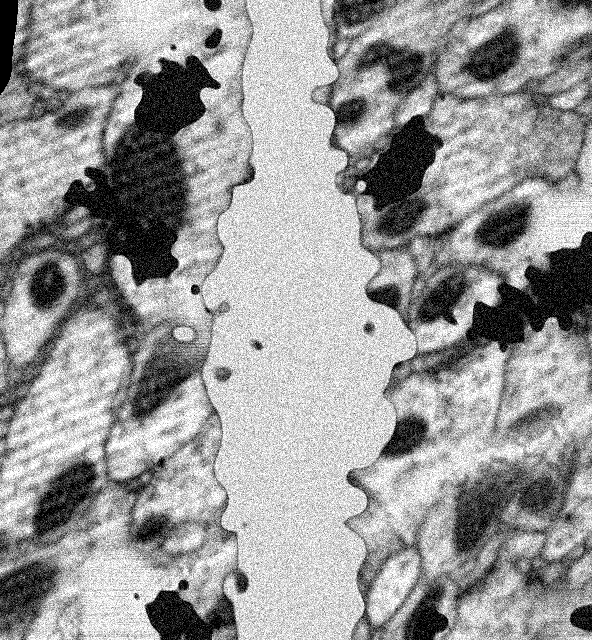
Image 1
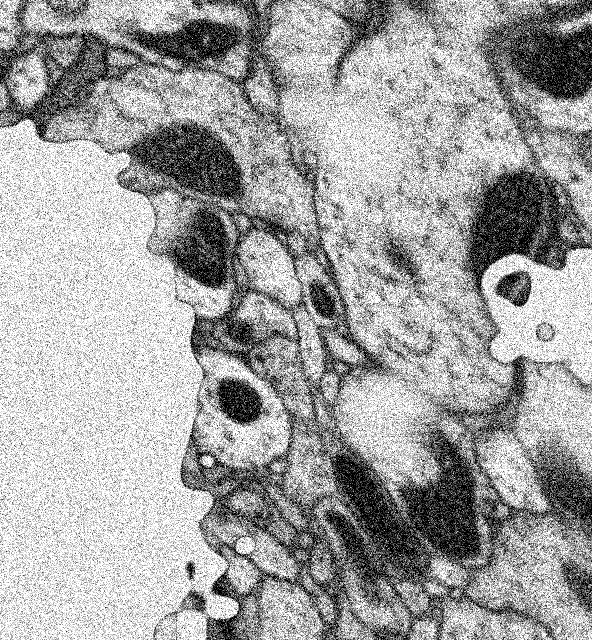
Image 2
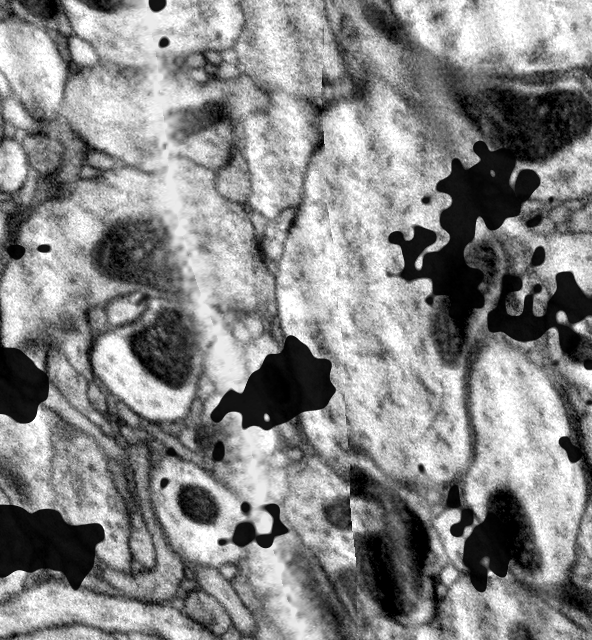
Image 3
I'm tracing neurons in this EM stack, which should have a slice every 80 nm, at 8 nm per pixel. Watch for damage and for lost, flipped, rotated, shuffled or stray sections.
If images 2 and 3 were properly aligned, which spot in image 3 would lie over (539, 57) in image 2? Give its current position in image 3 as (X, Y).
(506, 121)

